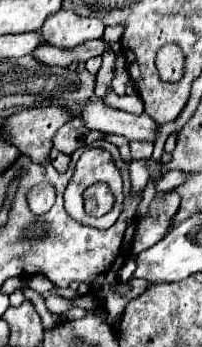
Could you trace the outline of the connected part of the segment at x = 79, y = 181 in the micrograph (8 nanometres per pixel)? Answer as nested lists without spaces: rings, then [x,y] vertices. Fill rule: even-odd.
[[[89,148],[89,150],[85,150],[85,152],[81,154],[81,158],[79,158],[79,162],[77,162],[77,166],[75,166],[75,172],[73,172],[73,176],[71,176],[71,180],[69,180],[67,188],[65,188],[65,210],[67,210],[67,214],[71,214],[75,220],[79,220],[79,222],[83,222],[83,224],[87,224],[87,226],[95,226],[95,228],[111,228],[113,222],[117,222],[117,218],[119,218],[119,214],[121,214],[121,210],[123,210],[123,178],[121,178],[121,172],[117,170],[117,166],[115,166],[115,162],[113,162],[111,152],[107,152],[107,150],[103,150],[103,148]],[[95,182],[105,182],[105,184],[109,184],[109,188],[111,188],[111,192],[113,192],[113,196],[115,196],[115,206],[113,206],[113,210],[111,210],[109,214],[101,216],[101,218],[89,216],[89,214],[85,212],[85,208],[83,208],[83,202],[85,202],[83,192],[85,192],[85,188],[89,188],[89,186],[95,184]]]

